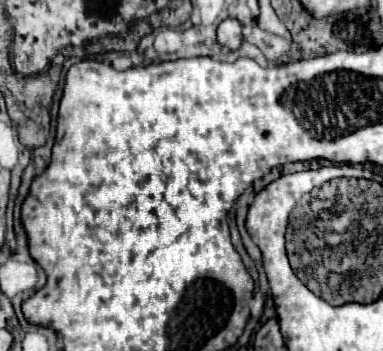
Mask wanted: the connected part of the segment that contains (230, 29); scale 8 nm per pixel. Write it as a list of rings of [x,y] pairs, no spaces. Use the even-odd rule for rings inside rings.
[[[224,19],[218,25],[218,43],[228,49],[238,49],[242,45],[242,23],[238,19]]]

